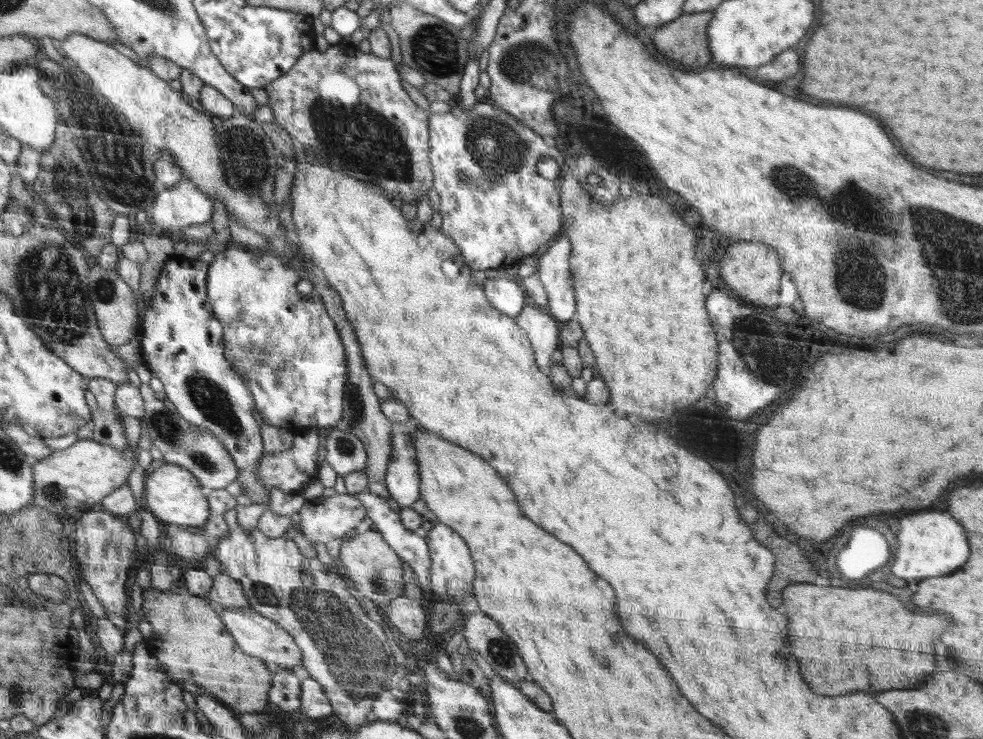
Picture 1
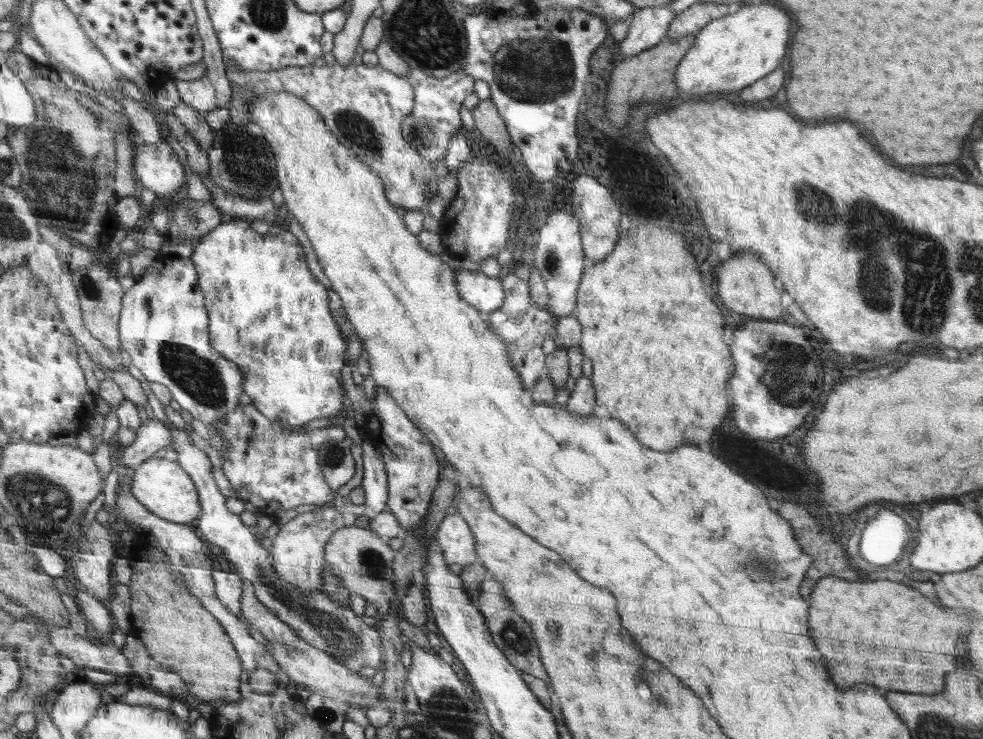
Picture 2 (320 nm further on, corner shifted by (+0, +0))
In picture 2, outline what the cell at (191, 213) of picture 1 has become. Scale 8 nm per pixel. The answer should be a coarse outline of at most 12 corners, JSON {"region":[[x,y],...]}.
{"region":[[165,140],[136,146],[139,186],[176,193],[184,170]]}

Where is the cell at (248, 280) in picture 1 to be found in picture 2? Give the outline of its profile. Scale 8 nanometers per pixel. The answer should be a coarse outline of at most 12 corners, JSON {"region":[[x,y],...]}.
{"region":[[289,231],[192,256],[212,348],[286,427],[342,408],[346,342]]}

